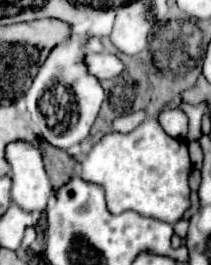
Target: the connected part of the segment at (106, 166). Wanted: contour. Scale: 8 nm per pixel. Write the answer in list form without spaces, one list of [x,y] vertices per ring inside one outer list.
[[[146,119],[126,135],[104,135],[80,163],[80,177],[104,187],[110,213],[136,211],[142,217],[174,225],[190,207],[190,167],[186,143],[170,137],[158,119]]]

